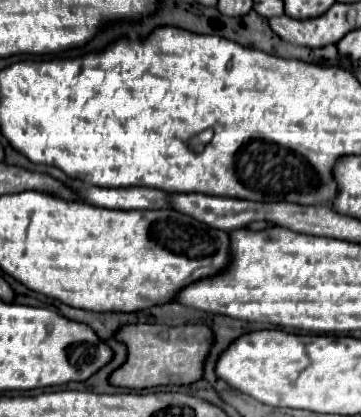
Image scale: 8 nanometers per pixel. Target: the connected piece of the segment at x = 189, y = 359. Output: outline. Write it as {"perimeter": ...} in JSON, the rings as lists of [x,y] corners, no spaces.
{"perimeter":[[[127,325],[117,333],[129,349],[129,361],[117,369],[109,381],[127,389],[149,389],[159,385],[191,385],[203,379],[203,365],[213,345],[213,331],[207,325]]]}

